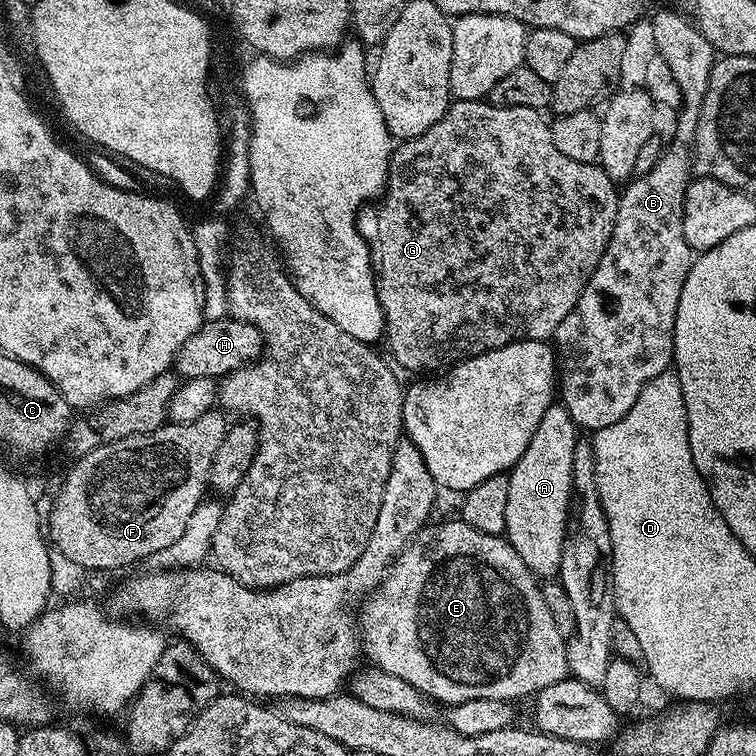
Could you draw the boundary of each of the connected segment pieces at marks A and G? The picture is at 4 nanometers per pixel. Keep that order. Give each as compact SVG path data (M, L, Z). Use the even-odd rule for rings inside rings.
M554 402L542 414L530 445L515 467L509 471L509 499L506 501L505 537L518 551L522 562L539 579L548 580L555 577L560 570L562 550L568 537L570 498L573 499L572 487L574 446L578 439L578 429L569 412L563 405Z
M453 99L449 103L446 114L442 114L442 118L438 118L438 122L434 122L434 126L430 126L430 130L426 130L426 134L418 134L409 140L399 141L393 147L392 157L388 163L388 181L384 184L382 199L379 201L380 214L376 218L376 244L371 245L372 266L376 273L376 293L378 294L378 302L382 306L382 314L384 315L384 335L383 339L388 340L388 348L392 351L391 359L397 365L401 364L408 372L420 372L416 374L440 374L459 364L461 360L469 360L472 356L478 354L486 354L490 350L498 350L507 344L513 344L515 340L543 340L551 341L556 335L558 326L566 318L566 314L570 314L570 310L574 310L574 306L578 302L578 298L582 294L582 290L586 286L586 282L594 274L594 270L598 266L598 262L602 258L602 254L606 250L606 246L610 242L610 234L614 230L614 222L616 221L616 206L618 203L618 184L617 181L610 179L606 174L606 170L601 168L599 163L583 164L582 162L574 162L574 158L566 158L566 154L562 154L562 150L558 150L558 146L554 146L554 138L549 121L543 120L541 109L527 108L526 106L498 106L497 104L488 103L487 99L483 100L457 100Z

